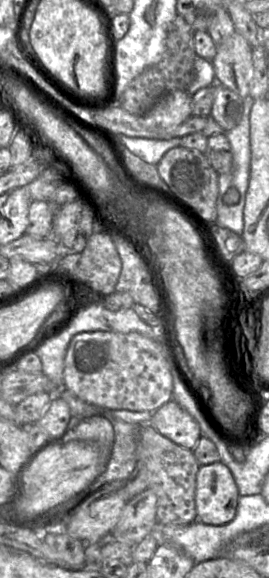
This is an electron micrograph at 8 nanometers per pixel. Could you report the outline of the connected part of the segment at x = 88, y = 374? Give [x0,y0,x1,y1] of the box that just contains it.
[63,332,172,412]

